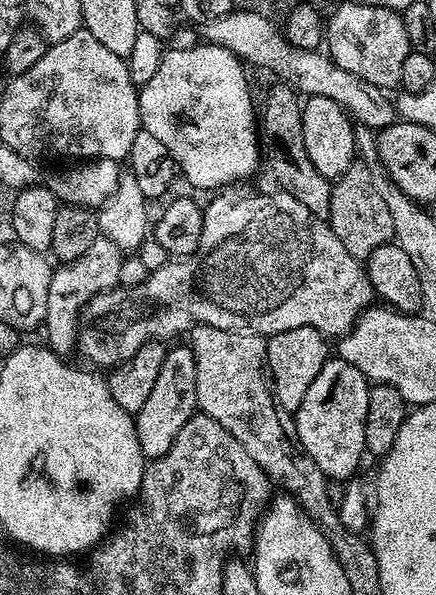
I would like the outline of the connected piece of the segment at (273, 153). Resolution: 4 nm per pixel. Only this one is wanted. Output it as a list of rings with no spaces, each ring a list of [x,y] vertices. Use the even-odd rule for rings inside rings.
[[[279,83],[265,97],[265,110],[260,110],[259,125],[263,130],[263,145],[269,148],[269,169],[278,181],[280,192],[290,193],[307,211],[316,217],[325,219],[331,207],[330,178],[315,171],[311,155],[307,155],[307,143],[303,143],[303,115],[301,114],[302,98],[297,89],[289,83]],[[266,137],[266,141],[265,141]]]

